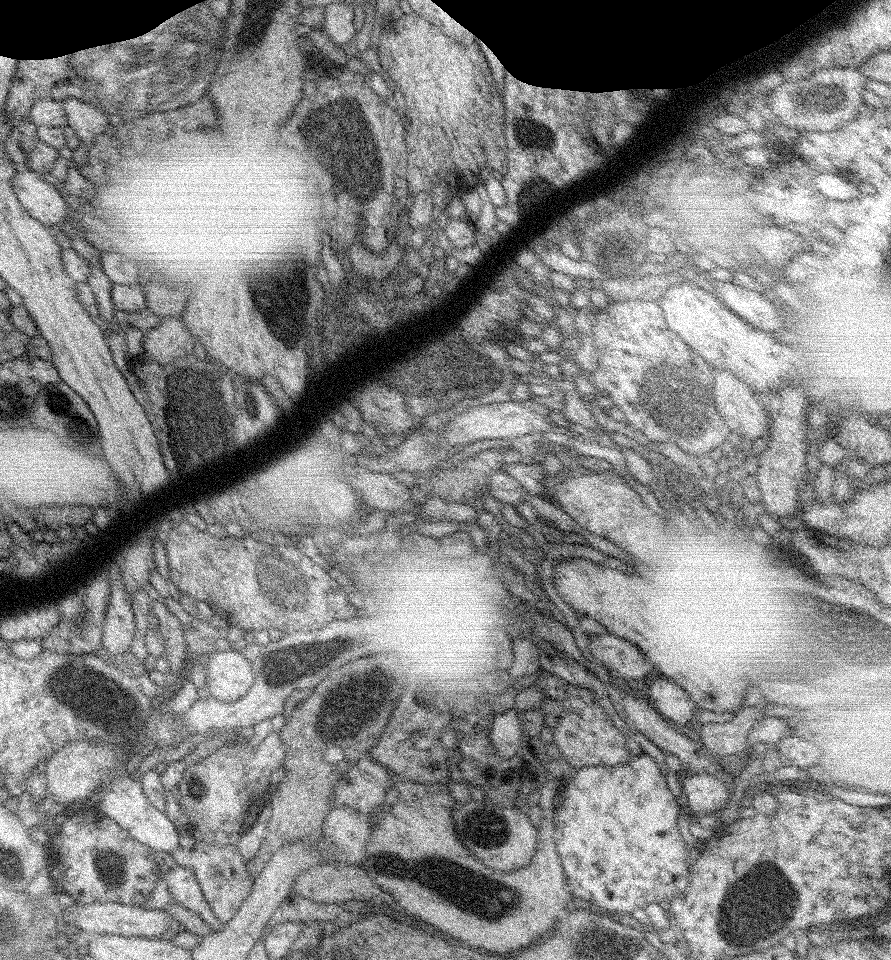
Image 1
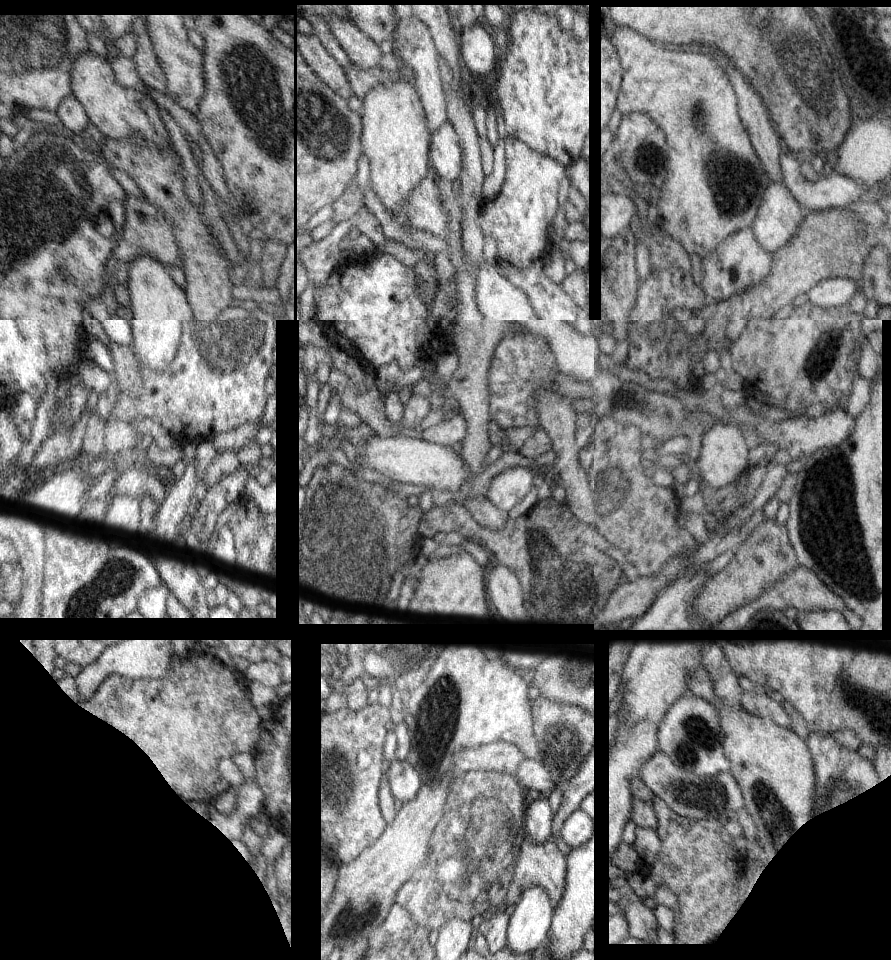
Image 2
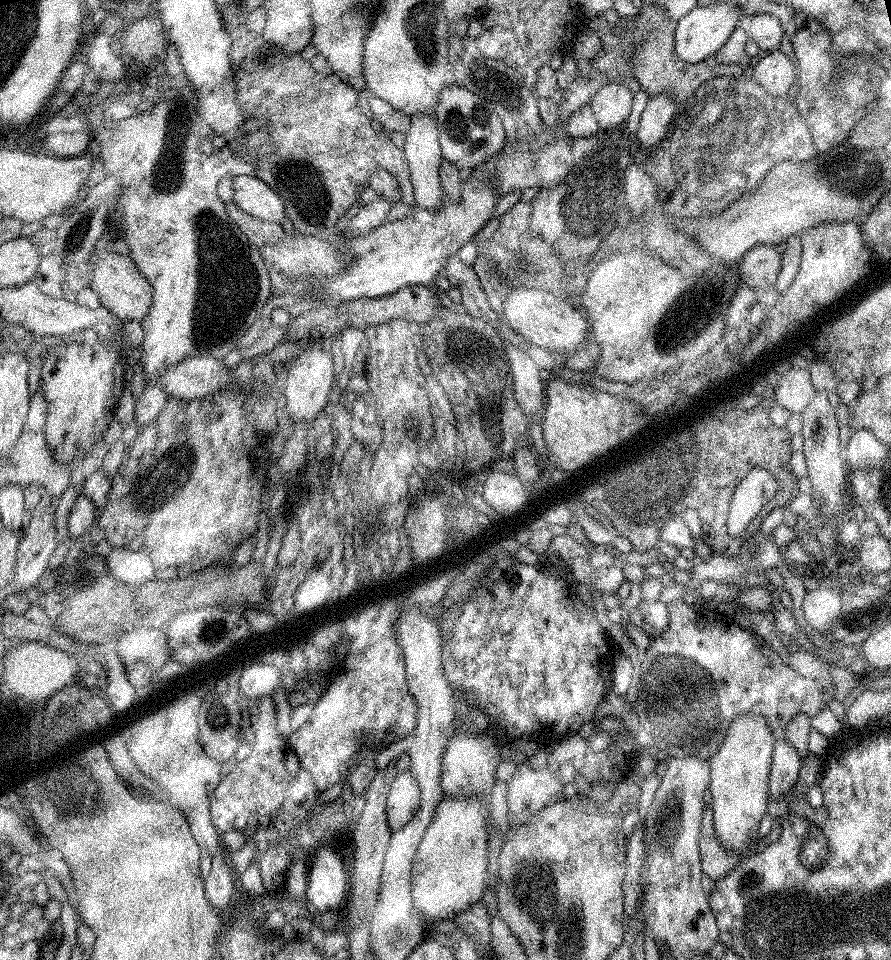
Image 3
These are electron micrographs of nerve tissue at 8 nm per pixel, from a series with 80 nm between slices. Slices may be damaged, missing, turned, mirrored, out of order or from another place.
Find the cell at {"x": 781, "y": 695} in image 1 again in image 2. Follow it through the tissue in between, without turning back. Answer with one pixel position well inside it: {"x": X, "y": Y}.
{"x": 326, "y": 69}

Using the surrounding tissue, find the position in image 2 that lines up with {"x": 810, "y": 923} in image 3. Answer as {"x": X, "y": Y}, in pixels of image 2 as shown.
{"x": 29, "y": 208}

